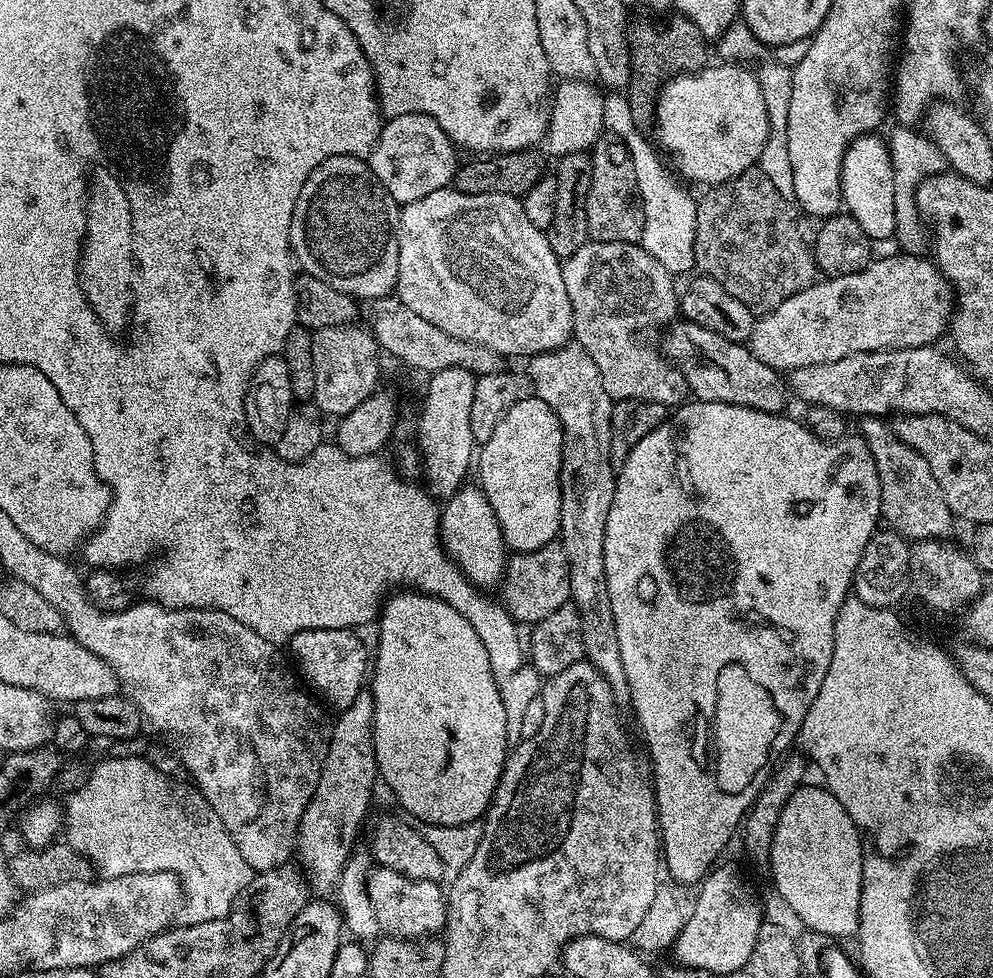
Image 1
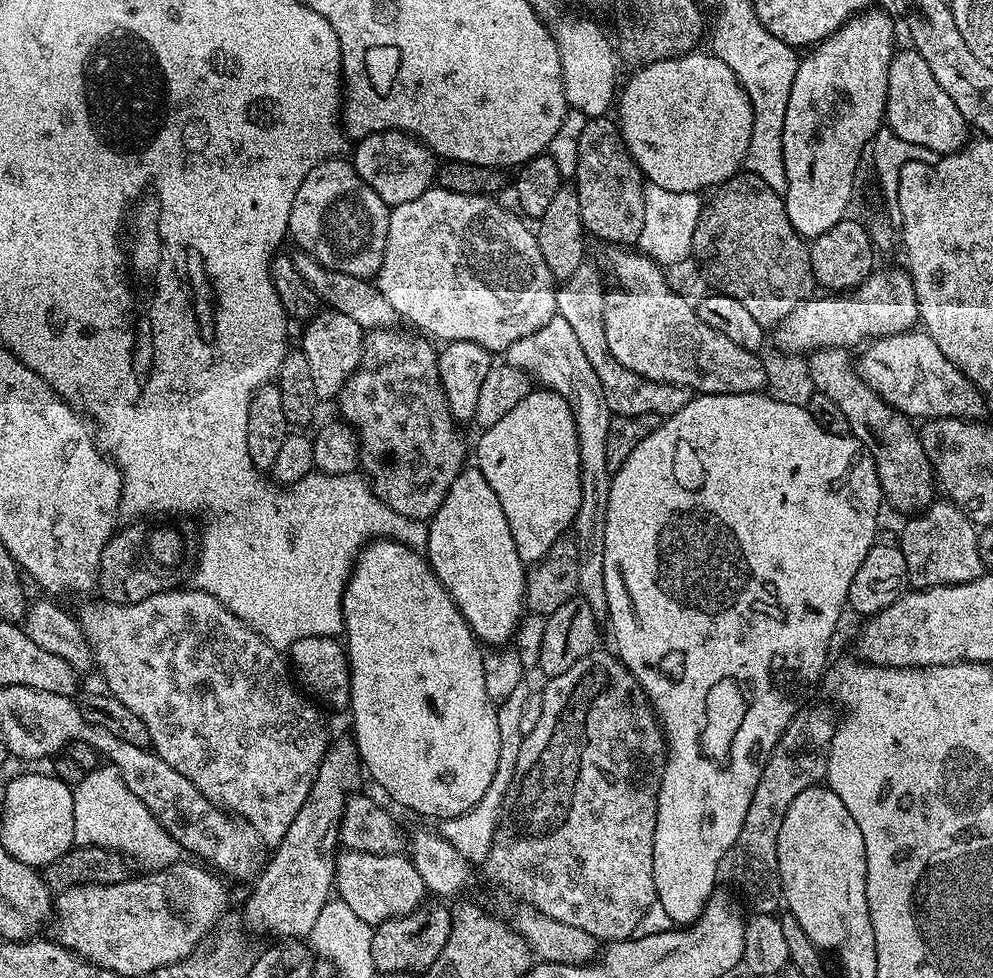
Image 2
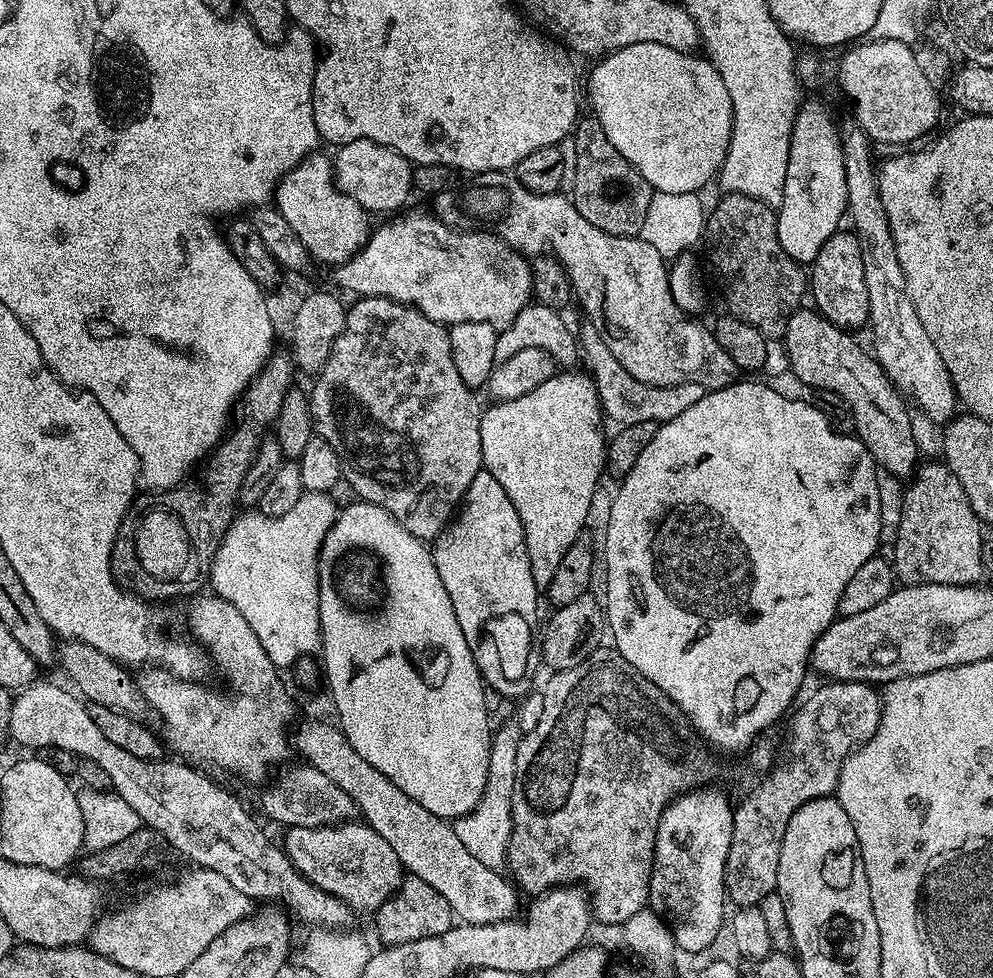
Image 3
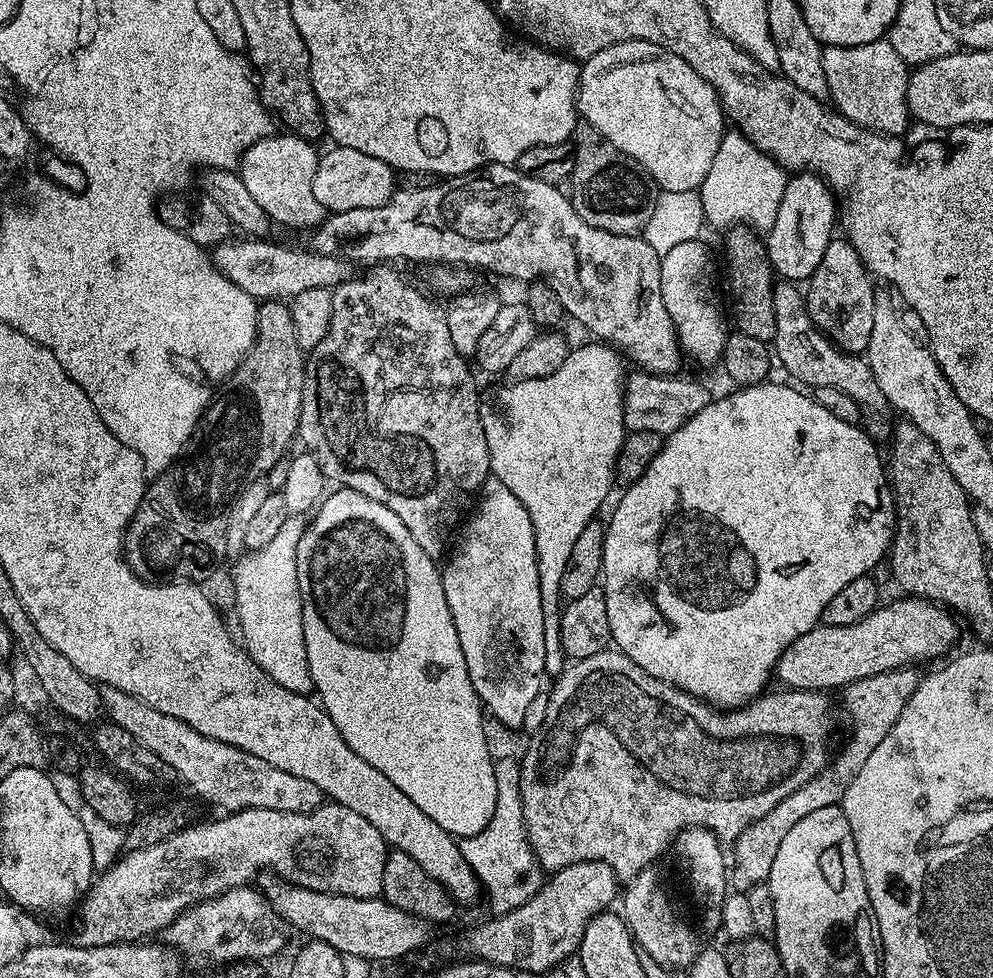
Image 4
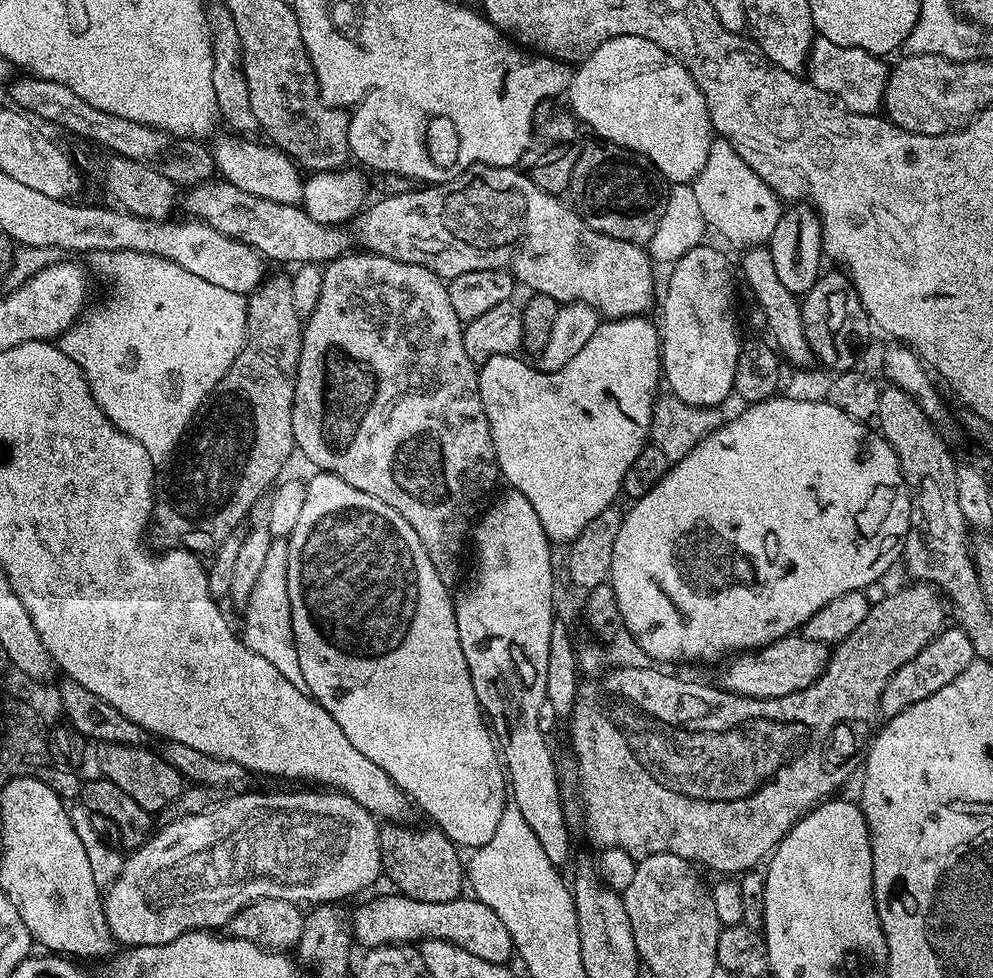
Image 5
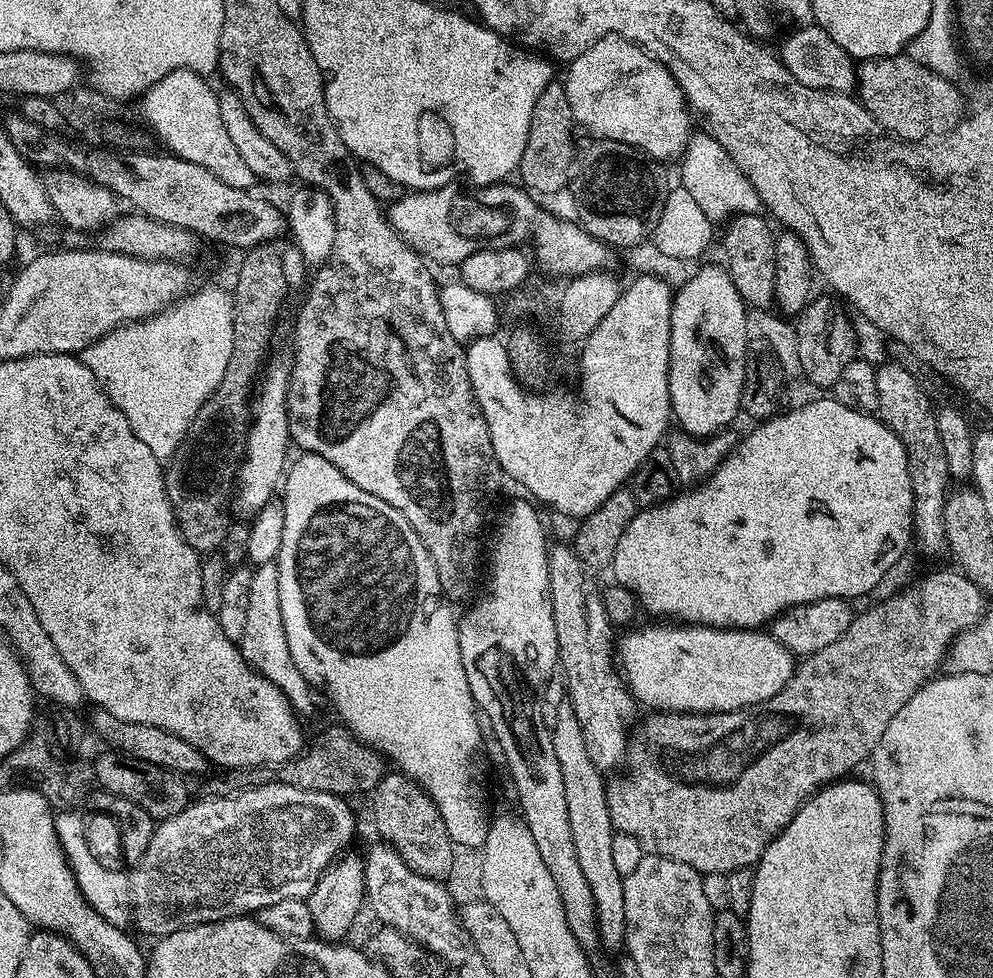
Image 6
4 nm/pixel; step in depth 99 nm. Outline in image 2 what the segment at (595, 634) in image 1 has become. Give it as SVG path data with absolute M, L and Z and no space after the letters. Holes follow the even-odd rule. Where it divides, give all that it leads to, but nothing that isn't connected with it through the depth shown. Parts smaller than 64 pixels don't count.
M559 314L552 317L552 322L545 328L539 328L534 334L514 342L506 349L507 363L516 368L523 369L529 374L537 374L547 364L552 364L560 356L560 385L558 391L566 398L566 402L572 408L574 422L578 430L578 458L580 459L580 481L582 482L582 502L578 506L576 519L572 521L571 531L578 546L578 596L589 604L593 614L598 618L608 615L608 603L606 602L606 582L604 581L604 539L606 538L606 506L608 495L612 485L613 473L606 466L606 430L610 430L610 422L614 413L606 406L606 394L602 394L602 382L598 382L598 374L594 374L594 366L586 359L586 353L582 351L582 342L578 342L574 330L568 328L567 322Z

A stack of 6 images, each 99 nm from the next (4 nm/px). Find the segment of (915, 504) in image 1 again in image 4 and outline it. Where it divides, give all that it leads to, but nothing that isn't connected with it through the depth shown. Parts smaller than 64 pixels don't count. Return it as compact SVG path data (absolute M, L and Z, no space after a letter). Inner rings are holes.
M780 282L772 289L772 301L776 309L774 310L774 322L776 323L776 339L774 341L774 356L780 364L793 376L795 383L800 386L807 386L809 389L817 388L837 388L842 394L846 394L850 398L854 398L854 402L858 402L860 407L860 418L862 427L873 440L877 442L887 441L891 437L894 427L894 409L892 404L887 400L882 390L879 389L878 382L875 380L874 374L868 368L866 359L850 352L841 352L808 316L806 307L806 296L803 291L800 292L795 283Z

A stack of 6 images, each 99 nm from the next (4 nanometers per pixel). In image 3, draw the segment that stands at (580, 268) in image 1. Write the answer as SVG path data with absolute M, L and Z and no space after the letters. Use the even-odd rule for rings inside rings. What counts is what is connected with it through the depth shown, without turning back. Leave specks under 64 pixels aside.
M591 326L585 328L584 337L581 338L580 344L578 343L579 351L582 353L582 364L584 360L583 367L596 384L601 413L607 419L609 416L616 426L651 420L673 420L675 416L682 414L682 410L694 406L694 402L698 402L704 396L706 389L703 384L689 382L677 384L675 388L651 388L649 384L638 382L638 378L631 376L622 366L622 362L618 362L618 358L614 358L614 354L608 352L606 342L602 342L599 332Z

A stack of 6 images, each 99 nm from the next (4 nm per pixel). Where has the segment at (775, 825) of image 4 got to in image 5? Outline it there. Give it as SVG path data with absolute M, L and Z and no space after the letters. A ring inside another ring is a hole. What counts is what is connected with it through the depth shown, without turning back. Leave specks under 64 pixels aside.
M955 626L945 627L910 662L904 663L891 676L880 699L879 713L887 719L892 719L903 709L928 698L930 694L934 694L943 686L948 685L974 661L975 652L970 638L966 637L965 632Z

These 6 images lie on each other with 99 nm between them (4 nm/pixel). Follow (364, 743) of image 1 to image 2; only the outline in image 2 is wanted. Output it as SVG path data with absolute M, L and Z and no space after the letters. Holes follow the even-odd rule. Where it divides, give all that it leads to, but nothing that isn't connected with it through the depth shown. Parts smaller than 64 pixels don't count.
M348 738L348 740L333 739L328 745L327 752L324 753L320 769L316 775L316 781L312 784L310 794L306 798L306 802L302 806L302 810L298 810L298 814L294 818L294 822L290 822L290 830L286 830L286 834L282 838L280 844L275 845L276 852L267 857L266 863L259 876L256 877L254 883L251 885L252 893L248 896L248 901L244 904L244 924L252 932L265 932L268 936L304 936L304 938L311 937L312 927L314 922L318 919L318 914L321 913L325 903L327 903L334 892L334 885L336 883L336 857L338 852L338 845L340 844L340 820L344 817L344 807L348 801L348 797L357 791L356 788L360 784L360 772L362 776L362 765L360 763L360 751L356 748L355 739Z

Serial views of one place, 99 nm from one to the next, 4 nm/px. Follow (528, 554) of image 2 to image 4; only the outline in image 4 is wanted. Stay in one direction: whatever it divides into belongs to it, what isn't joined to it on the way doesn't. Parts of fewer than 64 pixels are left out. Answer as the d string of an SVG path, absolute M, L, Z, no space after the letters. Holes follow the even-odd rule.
M591 342L581 348L573 347L566 362L550 374L550 378L512 380L497 388L485 391L480 397L482 430L486 434L486 446L490 450L491 475L497 476L526 506L530 522L534 526L534 546L538 562L538 590L542 594L542 642L544 643L544 671L556 678L566 667L566 655L562 646L562 574L566 574L566 562L574 551L574 542L582 530L597 519L596 511L604 504L612 480L617 479L616 459L623 448L624 389L626 360L610 344Z

